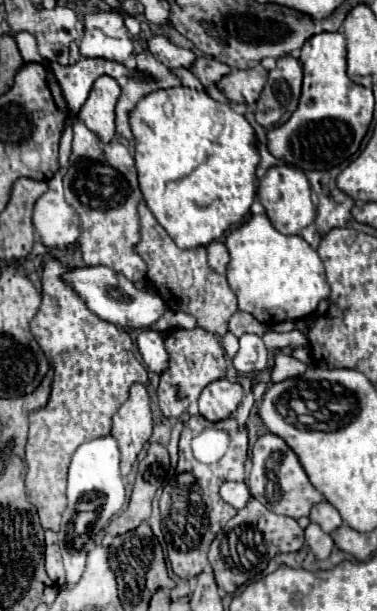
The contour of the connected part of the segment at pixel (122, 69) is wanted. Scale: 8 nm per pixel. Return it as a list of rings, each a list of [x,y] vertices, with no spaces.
[[[82,58],[72,66],[52,64],[52,72],[62,88],[70,114],[78,114],[98,76],[110,74],[116,80],[128,78],[128,76],[140,76],[136,70],[128,70],[124,64],[102,60],[102,58]]]

